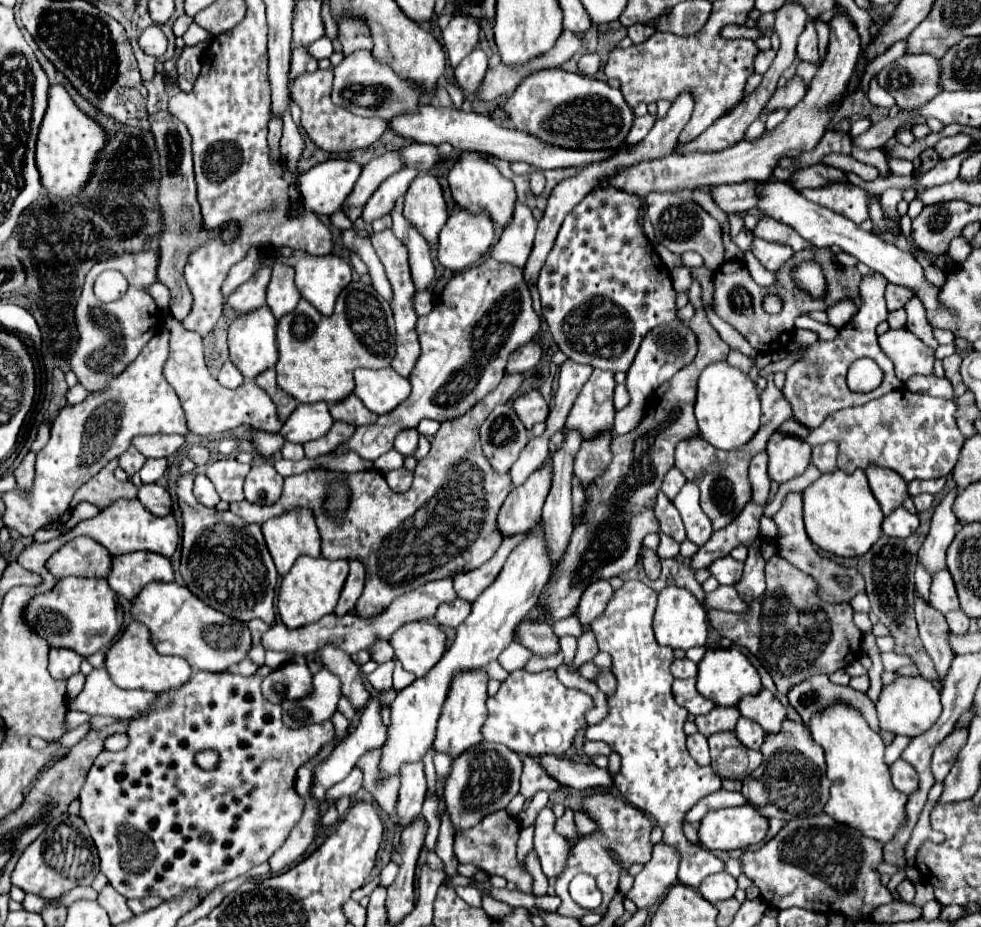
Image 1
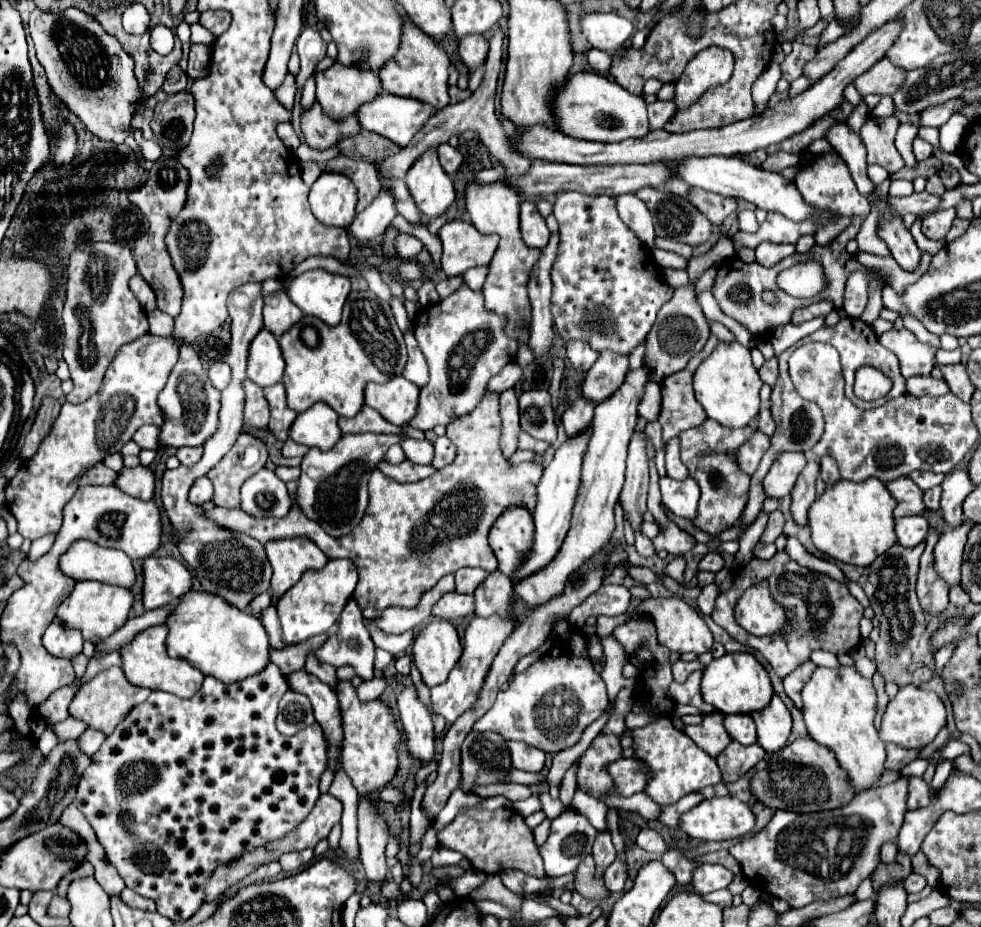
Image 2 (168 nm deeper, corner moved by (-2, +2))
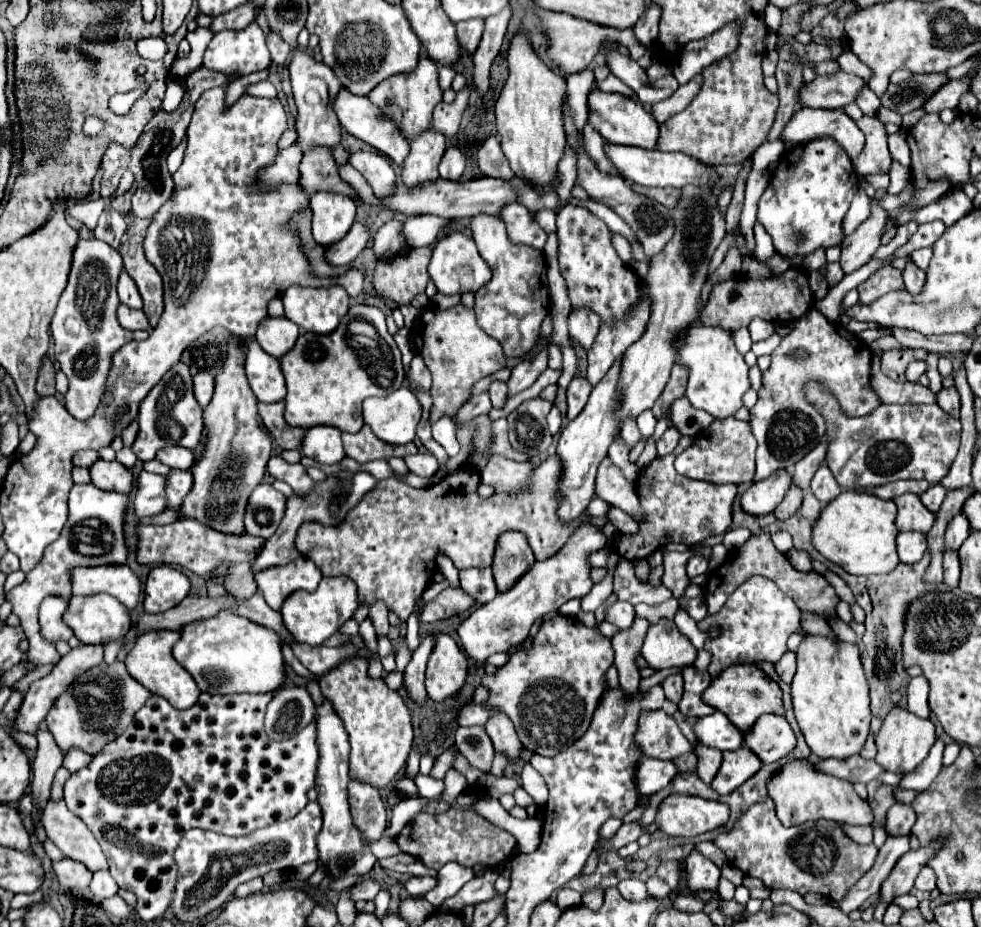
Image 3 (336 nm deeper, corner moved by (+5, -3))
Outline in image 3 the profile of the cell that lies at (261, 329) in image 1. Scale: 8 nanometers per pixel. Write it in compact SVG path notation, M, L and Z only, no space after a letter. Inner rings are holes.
M250 342L246 356L246 376L252 392L260 402L272 404L286 398L284 374L280 370L280 360L260 350L256 342Z

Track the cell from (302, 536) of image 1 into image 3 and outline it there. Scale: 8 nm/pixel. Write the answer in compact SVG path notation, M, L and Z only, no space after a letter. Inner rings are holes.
M298 558L298 562L290 562L290 566L278 566L278 570L264 570L262 574L256 574L258 590L264 594L272 610L280 610L284 600L296 590L314 592L320 580L322 574L318 566L306 558Z

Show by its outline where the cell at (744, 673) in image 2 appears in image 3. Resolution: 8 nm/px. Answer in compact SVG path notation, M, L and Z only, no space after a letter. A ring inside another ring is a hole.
M738 664L726 668L718 678L712 680L712 684L706 688L706 694L702 696L706 704L714 706L722 714L728 716L728 720L742 732L750 732L756 720L762 714L778 714L784 716L784 706L782 706L782 690L780 686L756 664Z

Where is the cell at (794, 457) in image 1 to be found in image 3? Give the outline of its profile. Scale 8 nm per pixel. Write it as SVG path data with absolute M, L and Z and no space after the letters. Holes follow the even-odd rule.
M784 470L774 472L770 478L754 482L740 498L740 506L750 516L764 516L774 512L774 508L782 502L784 494L792 484L792 476Z

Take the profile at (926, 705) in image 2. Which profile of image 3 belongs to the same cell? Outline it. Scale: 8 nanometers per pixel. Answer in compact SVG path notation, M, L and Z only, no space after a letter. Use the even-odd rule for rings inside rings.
M896 706L890 710L886 720L882 722L880 732L876 734L876 746L878 746L876 762L888 772L898 772L906 776L926 758L926 754L930 752L930 746L934 744L934 738L936 738L936 730L930 720L918 718L912 712Z

